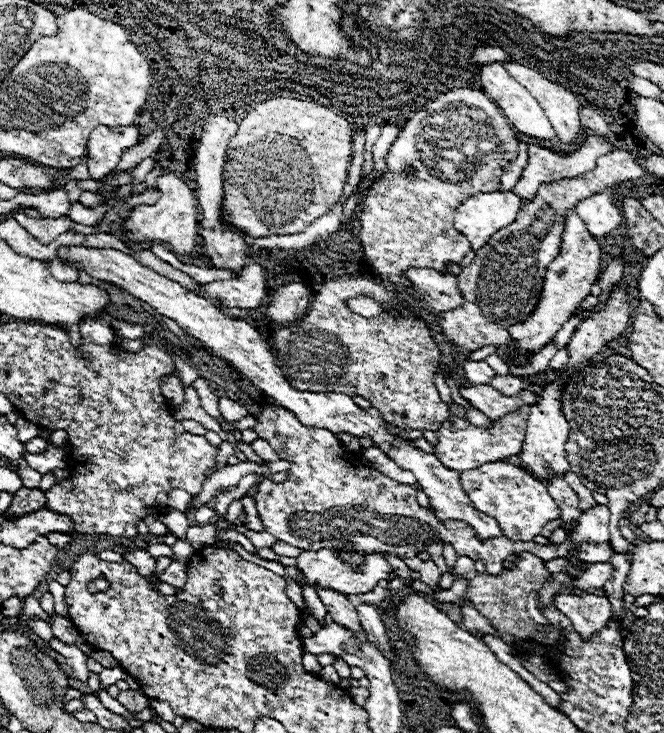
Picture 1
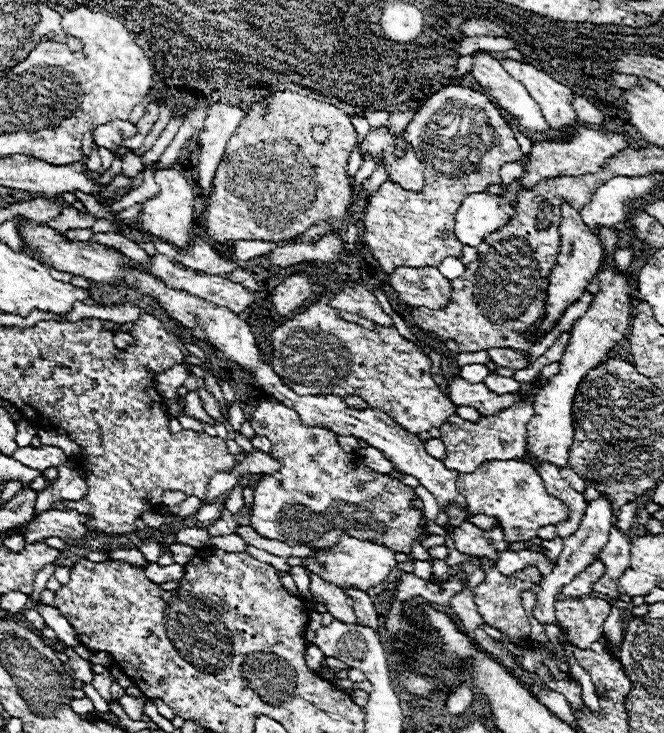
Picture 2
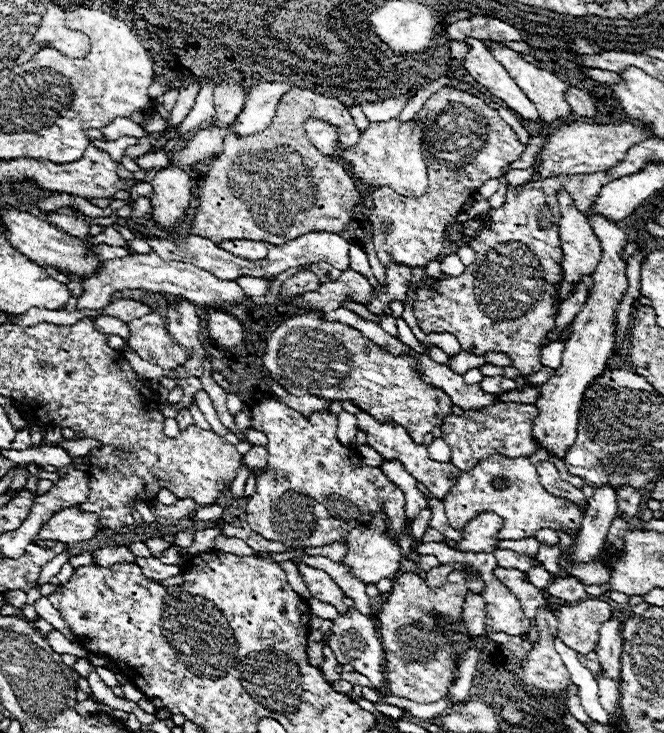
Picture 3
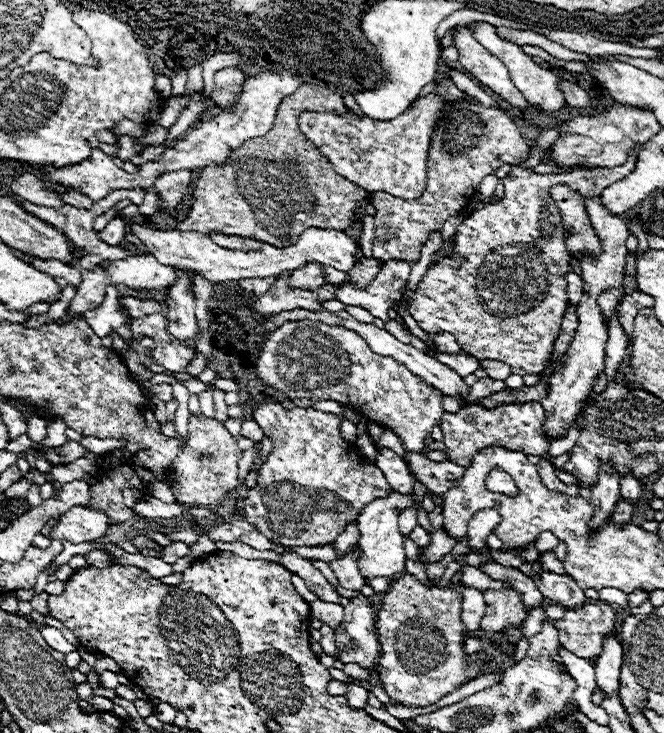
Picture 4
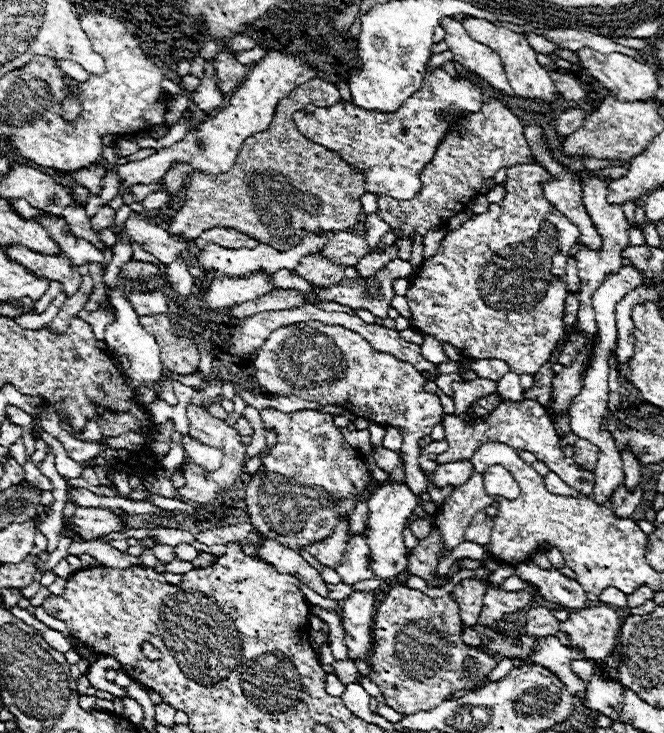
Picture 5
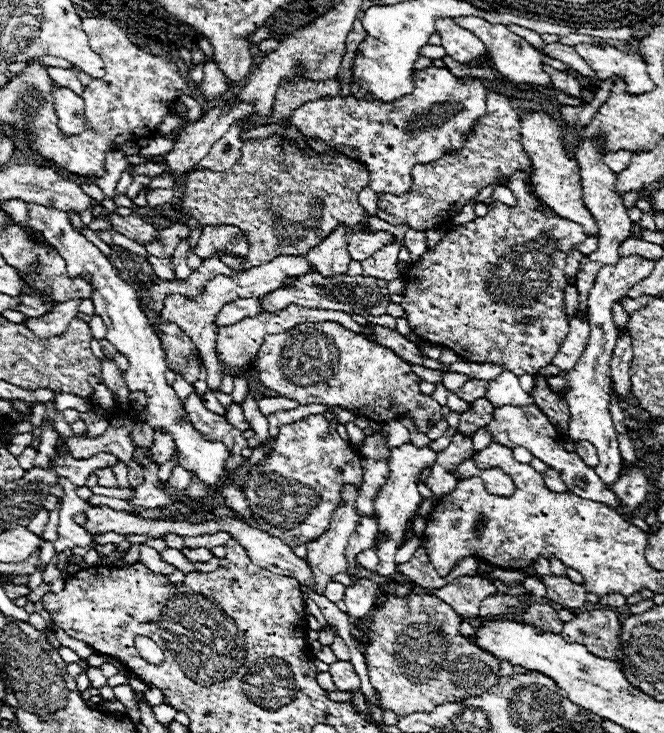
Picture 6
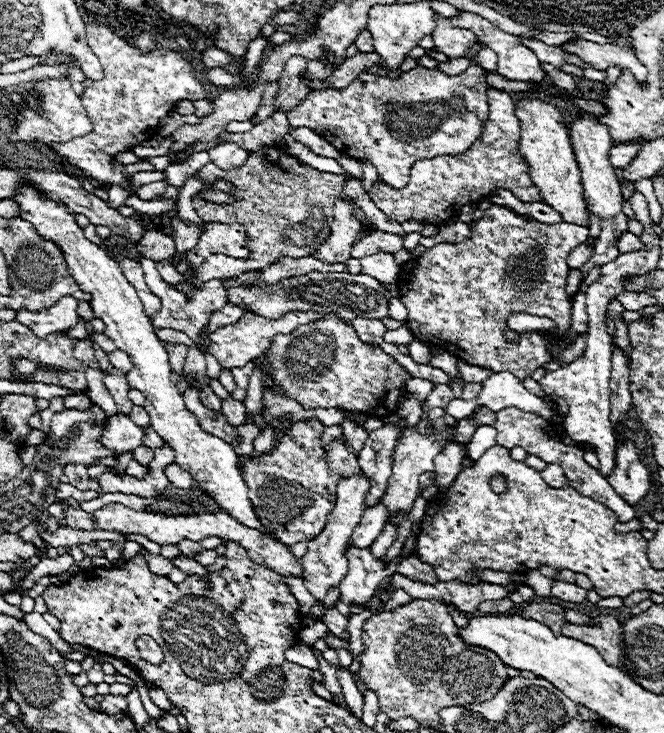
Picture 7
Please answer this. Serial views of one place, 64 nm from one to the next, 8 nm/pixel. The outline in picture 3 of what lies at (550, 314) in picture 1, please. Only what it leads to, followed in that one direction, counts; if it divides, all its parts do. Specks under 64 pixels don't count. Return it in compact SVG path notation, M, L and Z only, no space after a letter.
M558 190L558 206L560 206L560 212L562 212L562 220L560 220L560 240L562 240L562 252L564 252L564 260L562 260L562 268L566 272L562 284L560 284L560 294L562 294L562 300L570 294L572 290L572 284L580 280L580 274L592 274L594 266L600 262L600 254L602 254L602 248L600 248L600 242L598 238L594 236L592 232L592 226L588 222L588 218L576 208L572 196L566 192L566 190Z

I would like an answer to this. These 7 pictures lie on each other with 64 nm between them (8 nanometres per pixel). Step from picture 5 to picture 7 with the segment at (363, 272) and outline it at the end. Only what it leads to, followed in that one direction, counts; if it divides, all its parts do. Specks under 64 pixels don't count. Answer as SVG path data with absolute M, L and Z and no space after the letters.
M374 254L372 258L362 258L362 272L376 278L378 282L394 284L398 278L400 266L394 262L392 254Z

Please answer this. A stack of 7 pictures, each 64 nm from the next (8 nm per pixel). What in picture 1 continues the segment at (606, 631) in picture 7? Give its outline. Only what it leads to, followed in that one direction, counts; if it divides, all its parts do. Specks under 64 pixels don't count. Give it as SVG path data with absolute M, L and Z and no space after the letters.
M558 594L554 606L572 622L574 630L588 640L592 634L602 630L612 616L610 600L596 594Z

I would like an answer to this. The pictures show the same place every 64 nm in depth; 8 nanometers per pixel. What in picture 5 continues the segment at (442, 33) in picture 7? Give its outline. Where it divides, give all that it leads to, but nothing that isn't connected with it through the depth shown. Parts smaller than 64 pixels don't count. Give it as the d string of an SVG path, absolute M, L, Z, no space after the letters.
M442 18L440 26L444 26L446 30L444 40L448 44L448 50L454 54L456 62L482 76L490 86L506 92L508 96L516 96L510 88L510 82L506 80L500 58L488 46L472 40L458 20Z

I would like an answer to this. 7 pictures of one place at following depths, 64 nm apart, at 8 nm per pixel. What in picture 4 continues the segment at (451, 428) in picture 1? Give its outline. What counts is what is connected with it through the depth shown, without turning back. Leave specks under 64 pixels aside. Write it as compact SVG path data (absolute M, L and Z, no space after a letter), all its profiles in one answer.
M526 402L526 404L502 404L494 410L484 410L480 406L468 406L462 408L456 414L446 412L442 416L440 428L444 432L444 444L448 446L446 454L450 462L458 462L460 466L470 466L470 460L476 452L488 446L506 446L508 450L518 450L522 454L534 454L544 456L554 464L554 458L548 456L548 448L554 442L544 432L544 408L538 402Z

